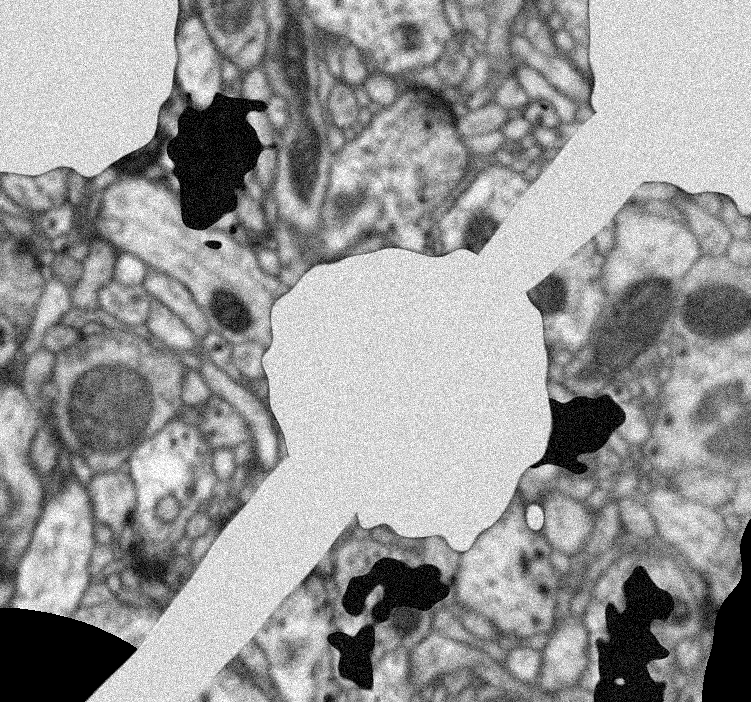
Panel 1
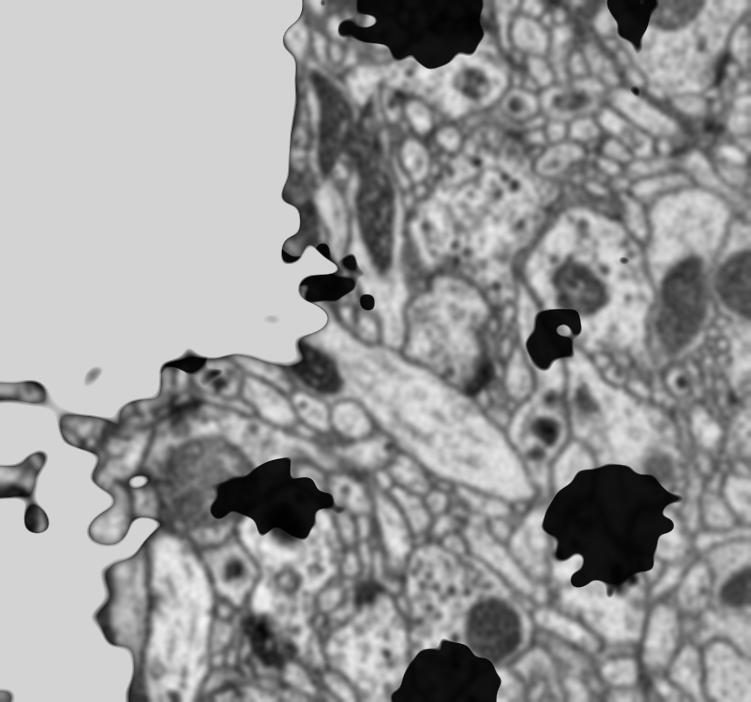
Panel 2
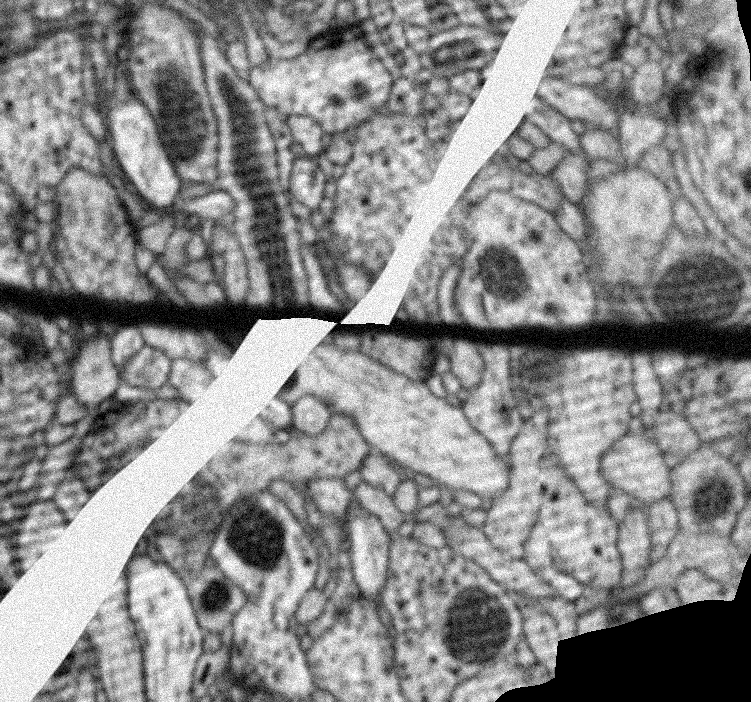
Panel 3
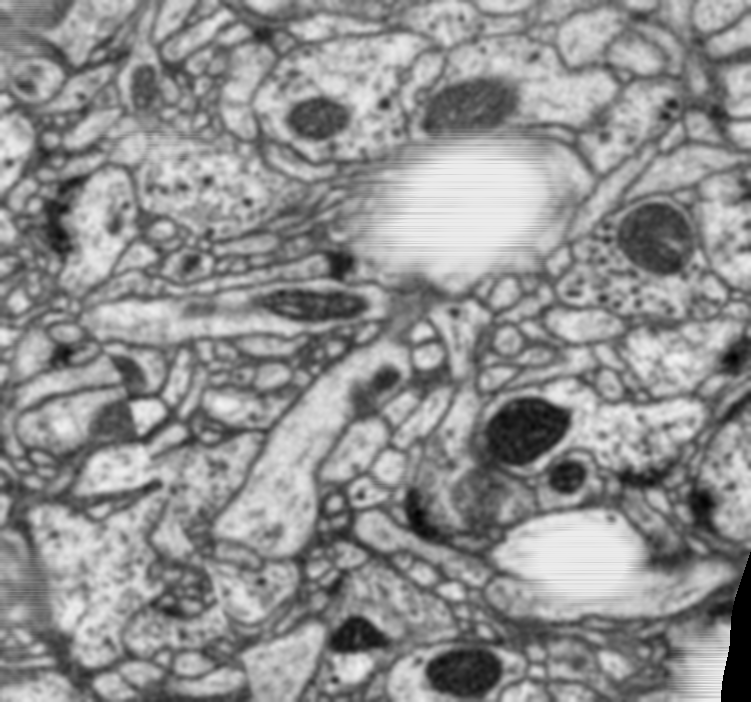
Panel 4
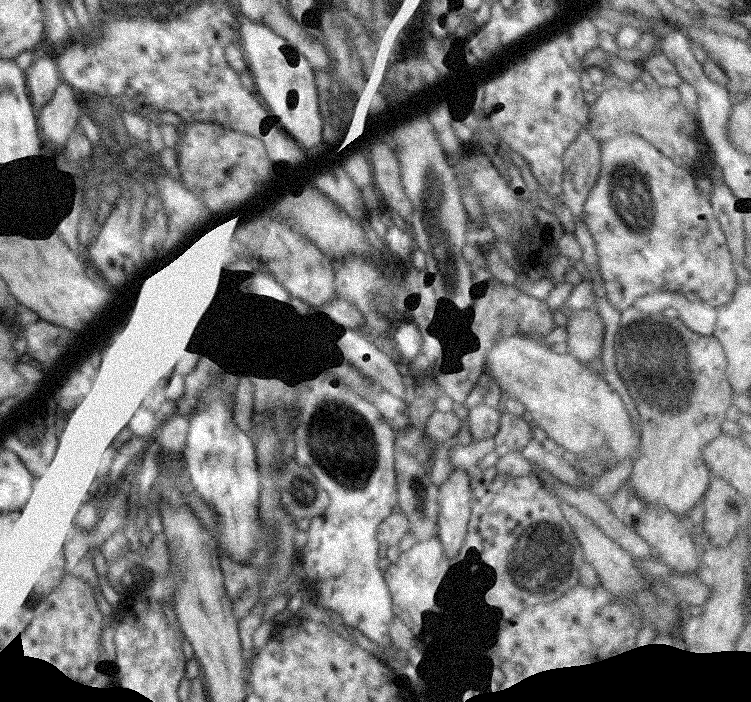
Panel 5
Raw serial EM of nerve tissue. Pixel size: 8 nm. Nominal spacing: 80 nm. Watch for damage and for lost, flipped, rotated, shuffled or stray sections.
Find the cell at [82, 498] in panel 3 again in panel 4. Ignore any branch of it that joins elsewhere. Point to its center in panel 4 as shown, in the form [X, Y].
[375, 529]

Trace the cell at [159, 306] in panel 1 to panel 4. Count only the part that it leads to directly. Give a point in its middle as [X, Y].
[426, 419]

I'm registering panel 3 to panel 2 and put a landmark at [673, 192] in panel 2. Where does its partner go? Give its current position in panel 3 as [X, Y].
[595, 179]

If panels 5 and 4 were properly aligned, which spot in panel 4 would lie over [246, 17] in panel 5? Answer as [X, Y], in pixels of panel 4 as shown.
[54, 498]

